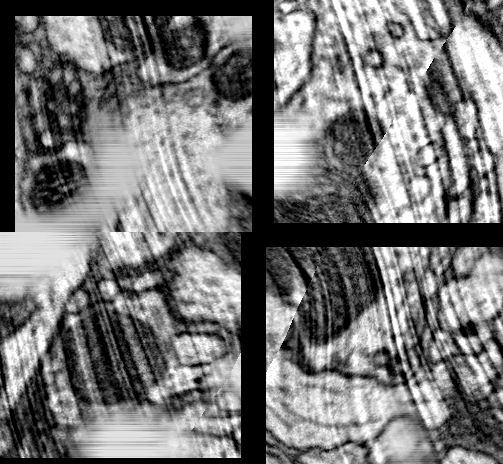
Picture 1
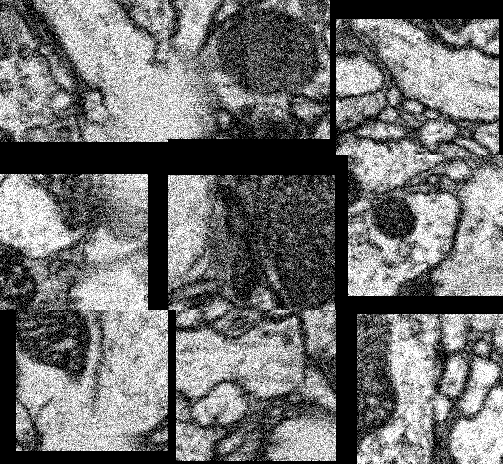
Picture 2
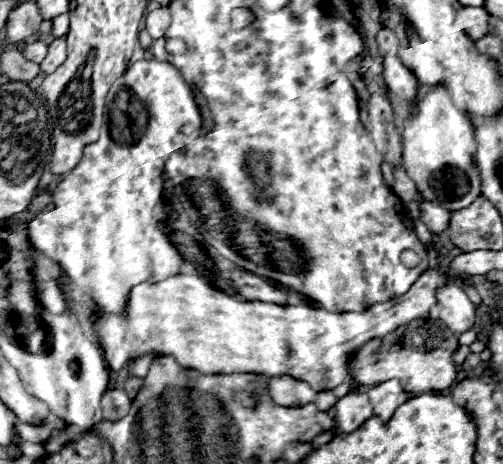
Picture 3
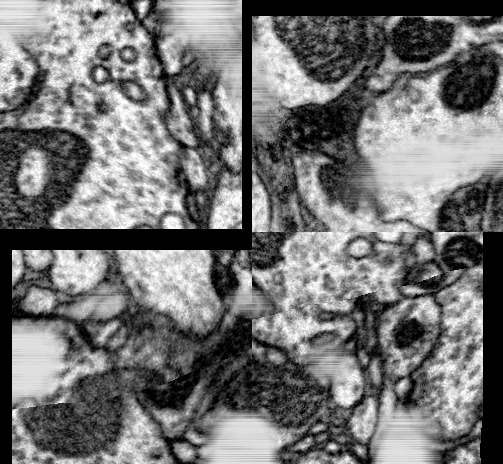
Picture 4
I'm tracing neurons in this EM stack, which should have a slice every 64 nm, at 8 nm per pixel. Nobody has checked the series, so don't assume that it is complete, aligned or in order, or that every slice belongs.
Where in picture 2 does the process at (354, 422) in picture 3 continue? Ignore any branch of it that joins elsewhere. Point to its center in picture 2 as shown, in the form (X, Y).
(432, 133)

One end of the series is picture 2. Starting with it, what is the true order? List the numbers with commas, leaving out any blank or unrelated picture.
2, 1, 3, 4

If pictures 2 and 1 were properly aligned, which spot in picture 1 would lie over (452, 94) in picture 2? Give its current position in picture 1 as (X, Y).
(296, 421)

